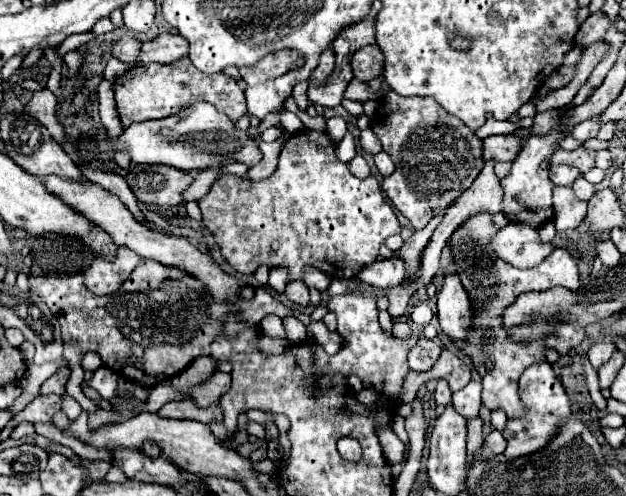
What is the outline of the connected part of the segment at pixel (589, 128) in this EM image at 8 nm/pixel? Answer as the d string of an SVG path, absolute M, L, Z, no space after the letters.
M592 117L592 119L588 119L588 121L580 123L580 125L576 125L576 129L572 129L572 137L580 139L580 141L592 139L592 137L598 135L600 127L602 127L602 125L600 125L600 117Z

